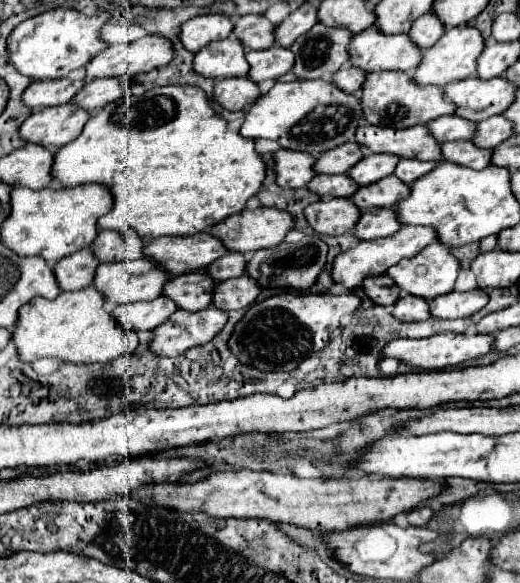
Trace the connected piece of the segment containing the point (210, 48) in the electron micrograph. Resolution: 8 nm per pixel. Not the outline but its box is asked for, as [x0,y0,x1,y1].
[194,35,250,79]

